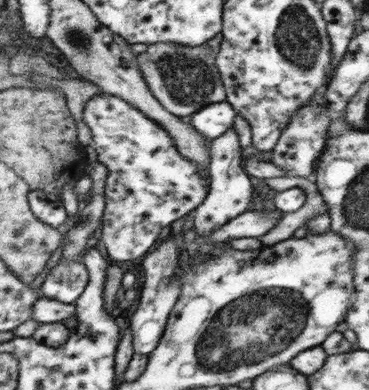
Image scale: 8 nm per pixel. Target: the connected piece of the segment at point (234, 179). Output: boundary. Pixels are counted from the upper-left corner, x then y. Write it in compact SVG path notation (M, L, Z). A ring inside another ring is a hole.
M233 127L227 129L224 135L211 141L212 159L209 165L209 194L206 196L205 202L190 214L197 233L194 247L201 243L201 237L209 235L211 231L217 231L227 221L231 221L231 219L235 219L235 217L247 211L254 187L251 185L250 175L243 166L245 151L239 142L239 135Z

